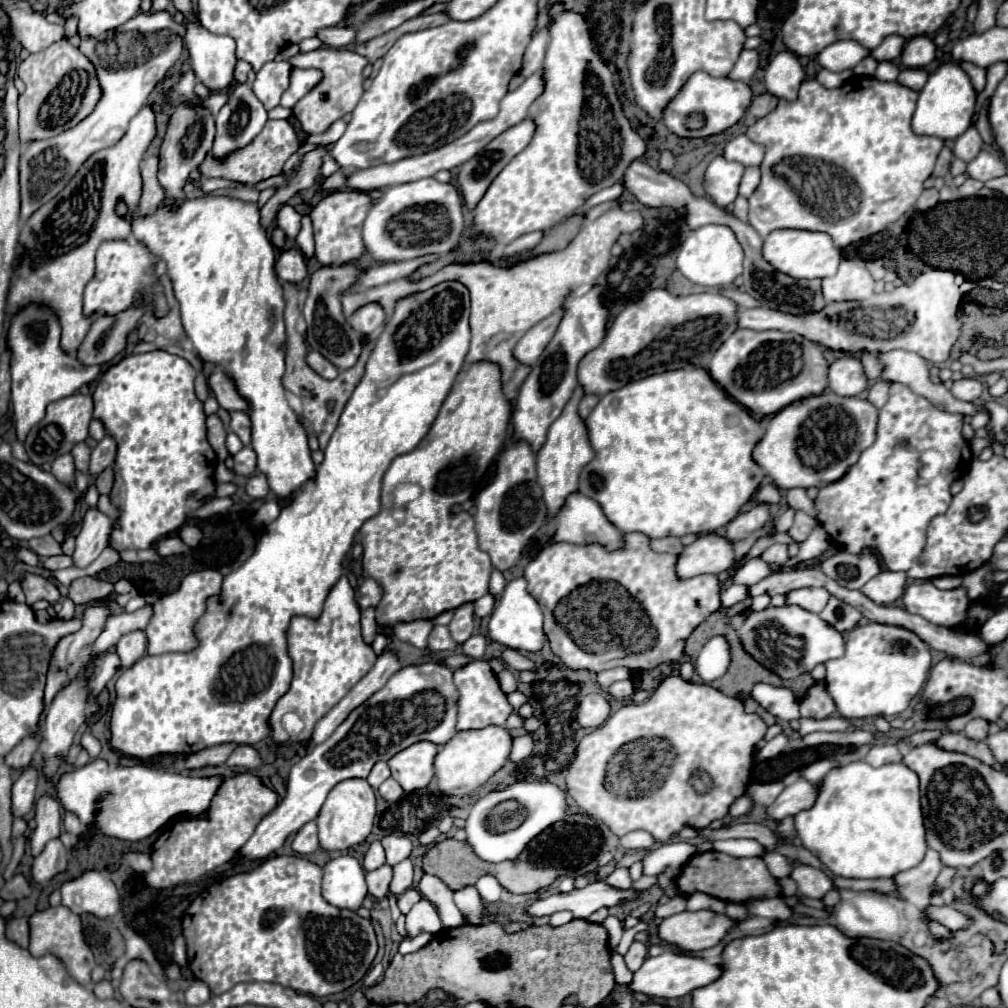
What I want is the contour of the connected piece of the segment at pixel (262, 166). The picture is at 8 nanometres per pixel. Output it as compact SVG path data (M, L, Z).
M267 120L265 128L261 130L261 134L249 144L245 146L245 150L239 150L237 154L231 154L229 158L225 158L225 162L217 162L211 154L205 158L205 162L199 166L201 174L205 178L209 176L221 176L221 178L229 178L229 180L237 180L237 182L245 182L245 184L255 184L261 182L269 176L277 176L283 172L283 164L287 162L287 158L297 152L299 148L299 140L297 134L293 130L293 126L287 120Z

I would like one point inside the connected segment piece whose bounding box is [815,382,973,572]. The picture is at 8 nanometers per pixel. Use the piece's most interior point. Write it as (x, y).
(884, 503)

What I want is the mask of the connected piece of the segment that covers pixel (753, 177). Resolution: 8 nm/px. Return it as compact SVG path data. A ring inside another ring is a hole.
M745 168L745 174L743 174L741 186L739 186L739 194L749 198L753 194L753 190L759 186L759 182L761 182L759 168Z

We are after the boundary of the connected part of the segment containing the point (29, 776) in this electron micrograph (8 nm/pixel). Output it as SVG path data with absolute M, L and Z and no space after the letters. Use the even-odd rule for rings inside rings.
M25 768L17 778L17 782L13 784L13 794L11 794L13 816L25 816L33 808L35 786L37 786L37 770Z

